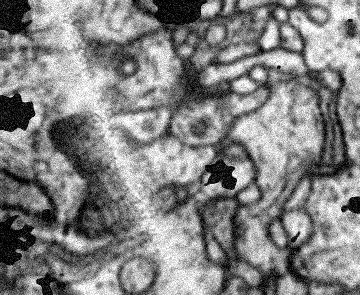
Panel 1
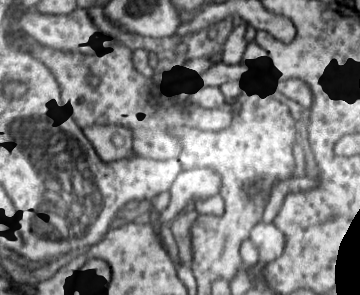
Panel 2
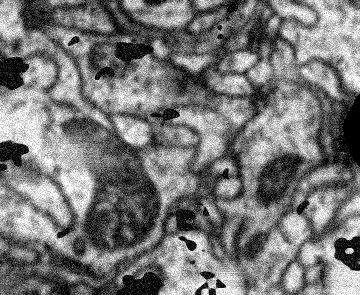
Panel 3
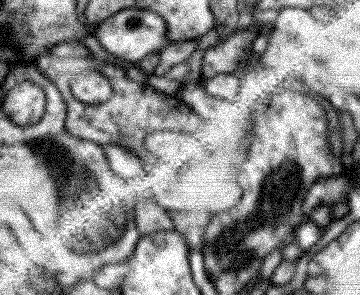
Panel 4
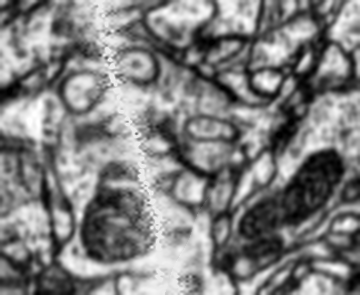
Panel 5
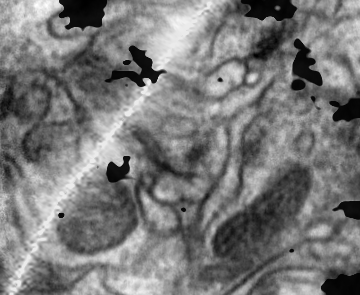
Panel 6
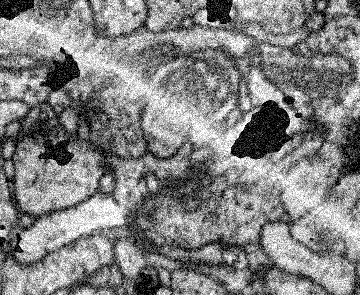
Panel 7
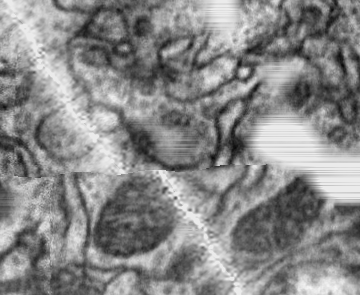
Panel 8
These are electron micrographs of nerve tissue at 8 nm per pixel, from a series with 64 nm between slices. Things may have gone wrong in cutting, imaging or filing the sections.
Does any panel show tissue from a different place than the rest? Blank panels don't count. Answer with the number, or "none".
7

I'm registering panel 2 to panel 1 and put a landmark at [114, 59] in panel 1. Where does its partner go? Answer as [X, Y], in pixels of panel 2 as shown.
[81, 72]

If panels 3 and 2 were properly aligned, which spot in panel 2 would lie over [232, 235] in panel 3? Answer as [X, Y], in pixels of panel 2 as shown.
[178, 233]

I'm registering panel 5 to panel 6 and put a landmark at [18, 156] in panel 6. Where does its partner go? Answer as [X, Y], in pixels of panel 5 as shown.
[60, 143]

